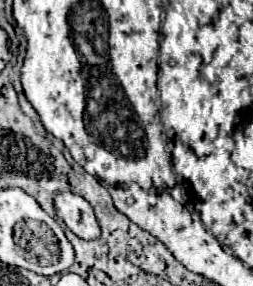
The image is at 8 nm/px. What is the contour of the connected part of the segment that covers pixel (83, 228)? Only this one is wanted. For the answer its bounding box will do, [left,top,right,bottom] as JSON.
[54,193,100,241]

